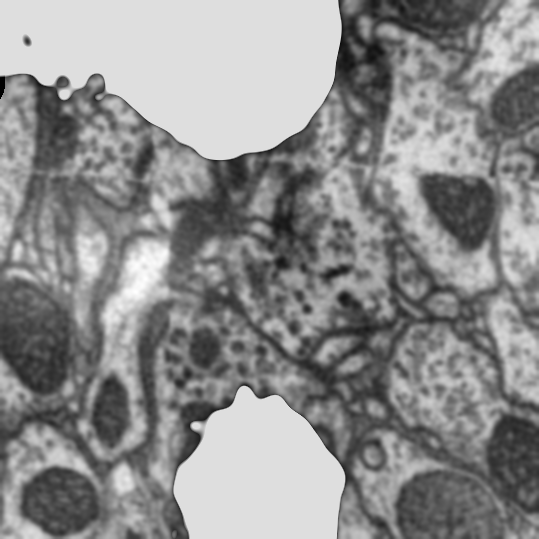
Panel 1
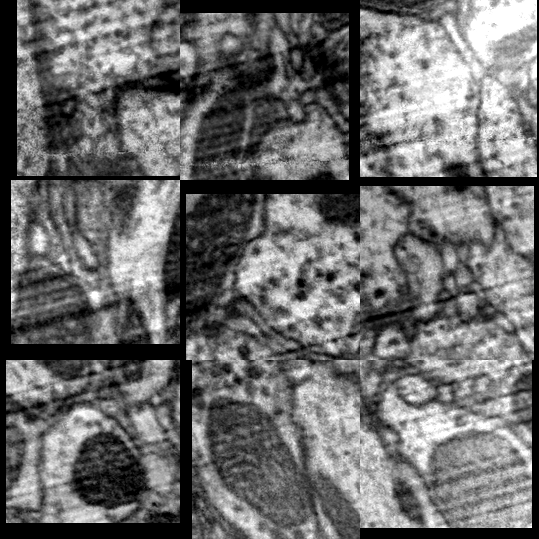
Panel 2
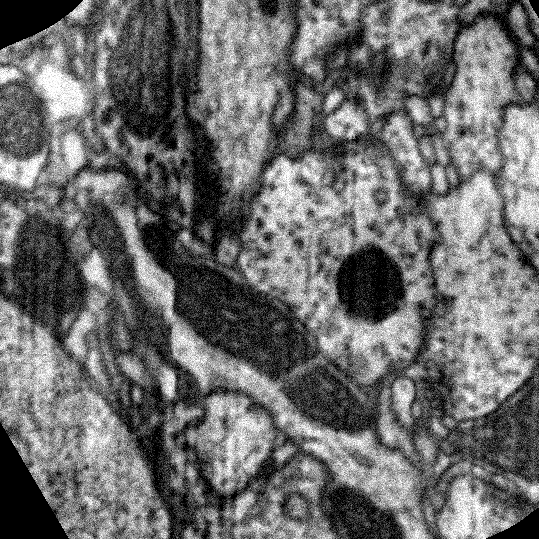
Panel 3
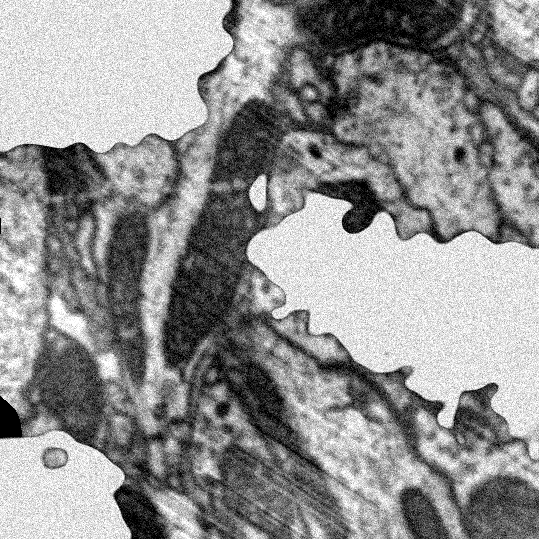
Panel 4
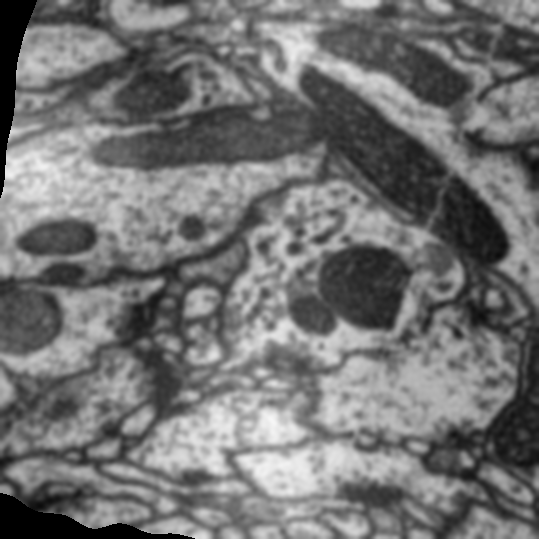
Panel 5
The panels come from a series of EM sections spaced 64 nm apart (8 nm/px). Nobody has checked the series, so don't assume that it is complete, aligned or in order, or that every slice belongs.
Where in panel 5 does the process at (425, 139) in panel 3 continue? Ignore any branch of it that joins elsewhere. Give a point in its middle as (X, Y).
(260, 372)

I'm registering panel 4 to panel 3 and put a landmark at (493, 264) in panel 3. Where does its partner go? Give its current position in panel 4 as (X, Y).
(458, 165)

